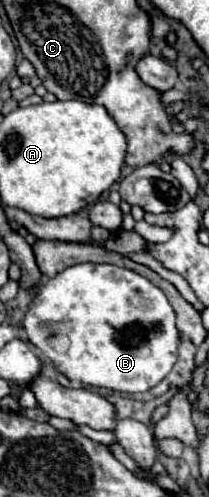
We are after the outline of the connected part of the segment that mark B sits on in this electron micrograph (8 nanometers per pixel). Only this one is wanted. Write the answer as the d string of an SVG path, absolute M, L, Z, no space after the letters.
M76 264L50 278L30 302L22 326L28 340L66 378L92 388L108 388L124 394L146 392L168 376L178 358L180 332L164 292L148 278L114 264Z

